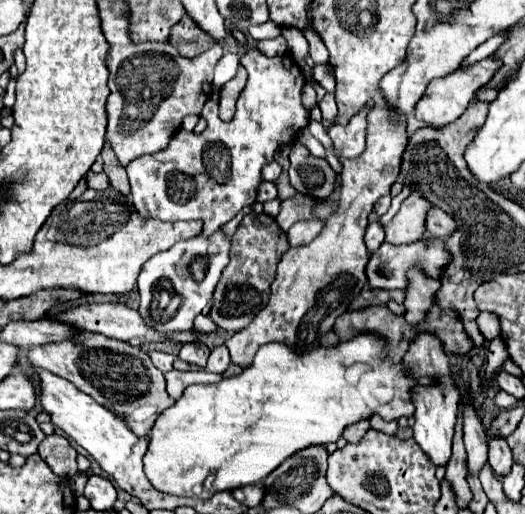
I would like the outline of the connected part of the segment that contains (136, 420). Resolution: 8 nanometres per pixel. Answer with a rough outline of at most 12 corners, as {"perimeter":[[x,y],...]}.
{"perimeter":[[82,331],[30,347],[138,437],[174,405],[142,349]]}

